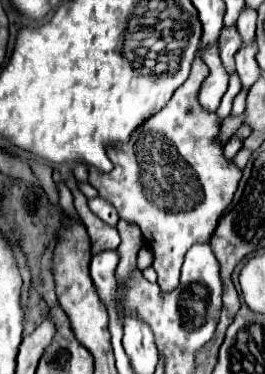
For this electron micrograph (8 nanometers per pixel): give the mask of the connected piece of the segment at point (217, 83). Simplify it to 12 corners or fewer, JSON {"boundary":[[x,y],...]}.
{"boundary":[[218,46],[202,54],[210,74],[198,102],[214,112],[228,88],[228,76],[220,64]]}

